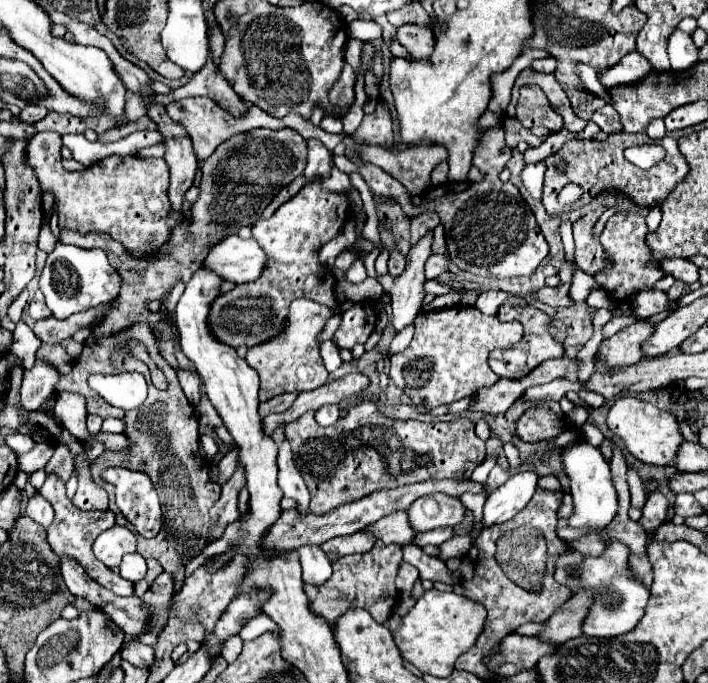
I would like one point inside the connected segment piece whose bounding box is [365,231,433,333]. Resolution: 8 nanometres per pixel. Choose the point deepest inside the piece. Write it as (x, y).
(406, 290)

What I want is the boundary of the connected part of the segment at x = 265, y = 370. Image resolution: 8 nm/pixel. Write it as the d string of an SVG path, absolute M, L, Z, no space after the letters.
M295 299L289 309L285 331L277 339L271 339L269 343L261 343L247 351L247 357L245 357L247 365L253 367L261 379L259 401L269 401L275 395L287 393L287 391L313 391L327 381L329 373L321 363L319 345L315 339L321 335L327 319L331 319L333 315L335 315L333 311L329 311L327 307L321 307L319 303Z

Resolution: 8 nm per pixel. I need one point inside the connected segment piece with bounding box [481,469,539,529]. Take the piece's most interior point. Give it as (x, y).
(504, 502)

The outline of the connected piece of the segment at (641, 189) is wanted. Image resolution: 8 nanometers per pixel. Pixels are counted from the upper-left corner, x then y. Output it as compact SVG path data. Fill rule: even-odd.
M615 133L615 135L609 135L605 141L573 139L569 143L565 143L555 155L547 157L545 165L547 165L547 171L545 171L541 201L547 209L547 213L551 213L551 215L561 215L561 205L559 205L557 197L559 197L559 191L569 183L577 183L583 187L579 205L587 205L591 201L591 195L597 195L599 191L613 189L613 191L625 191L625 195L631 197L639 207L653 207L653 205L665 201L669 191L673 191L689 173L689 165L685 161L685 157L681 155L677 141L673 137L651 139L645 133ZM633 145L661 145L667 155L663 161L659 161L651 169L639 169L633 163L629 163L623 155L623 151ZM559 161L563 161L567 165L567 169L563 173L559 173L559 167L557 167Z

